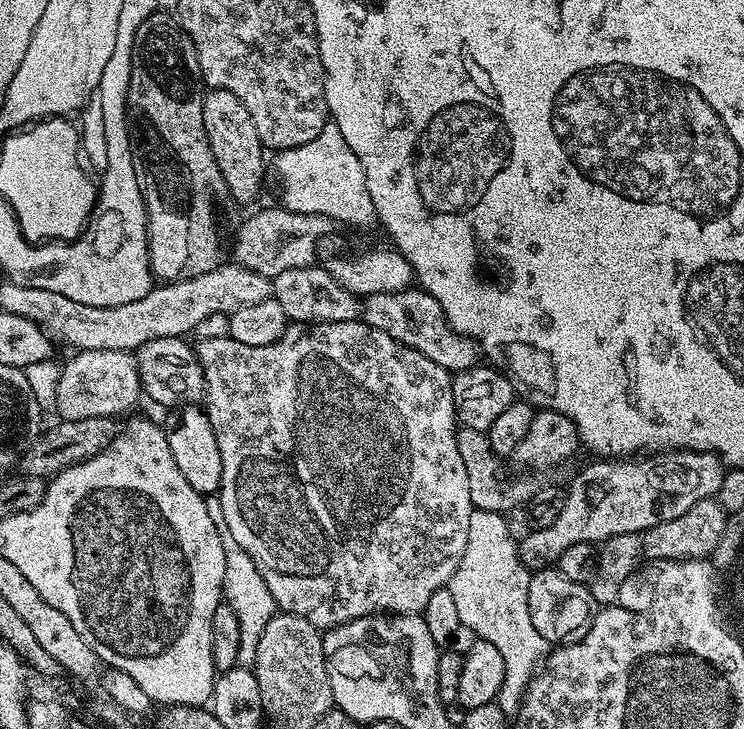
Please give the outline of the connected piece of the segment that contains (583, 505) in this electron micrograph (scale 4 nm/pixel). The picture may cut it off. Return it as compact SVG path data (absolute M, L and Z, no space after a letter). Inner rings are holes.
M685 448L679 450L656 450L651 454L641 455L639 458L600 458L595 461L597 464L588 464L576 477L572 480L572 485L567 485L564 494L564 505L562 506L562 514L558 514L558 518L550 526L542 526L541 528L533 528L525 531L525 536L519 537L519 553L520 560L529 570L548 570L555 565L558 558L562 558L562 554L569 546L574 546L577 542L586 542L587 544L599 545L601 542L614 538L618 534L626 534L627 532L646 533L654 526L658 526L658 522L666 522L670 518L678 518L678 514L686 514L686 510L690 510L690 506L694 506L694 502L702 502L715 497L718 486L722 486L722 478L724 477L726 468L719 456L712 452L691 452Z

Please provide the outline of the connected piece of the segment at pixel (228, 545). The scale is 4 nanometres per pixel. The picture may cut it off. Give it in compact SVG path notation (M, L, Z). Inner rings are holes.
M213 494L206 499L206 510L210 510L210 518L224 543L226 554L226 574L224 575L223 599L230 606L234 606L234 614L238 614L238 622L242 626L242 646L240 647L240 658L244 662L255 661L258 650L258 638L262 638L262 630L266 630L266 622L276 615L278 609L274 602L274 594L266 586L262 574L258 572L258 566L254 566L254 558L234 542L234 534L226 526L226 518L222 514L222 502L219 495Z

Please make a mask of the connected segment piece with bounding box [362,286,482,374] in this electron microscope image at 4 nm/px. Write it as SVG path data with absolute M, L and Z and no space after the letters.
M419 286L363 297L362 319L371 328L382 330L382 334L390 334L397 344L405 344L410 350L418 350L418 354L426 354L430 362L438 362L438 366L450 373L465 372L481 363L480 345L469 336L455 332L442 314L442 306L438 306L436 299Z

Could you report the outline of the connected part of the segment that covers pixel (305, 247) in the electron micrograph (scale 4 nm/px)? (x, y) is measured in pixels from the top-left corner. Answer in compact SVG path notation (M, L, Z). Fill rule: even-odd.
M264 208L256 212L236 232L236 241L231 241L230 256L246 270L254 270L269 278L285 270L311 268L317 263L316 247L323 235L334 230L334 222L318 214L298 214L289 208Z

